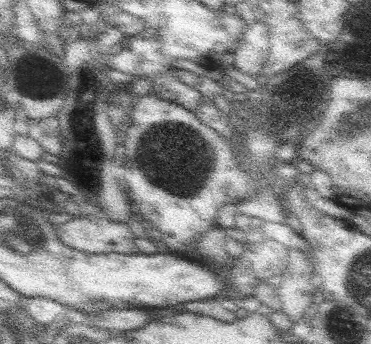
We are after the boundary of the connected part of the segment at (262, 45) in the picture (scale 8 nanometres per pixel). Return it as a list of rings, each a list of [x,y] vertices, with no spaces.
[[[263,19],[247,25],[239,47],[235,49],[235,69],[251,79],[261,81],[261,67],[265,65],[269,49],[269,29]]]

